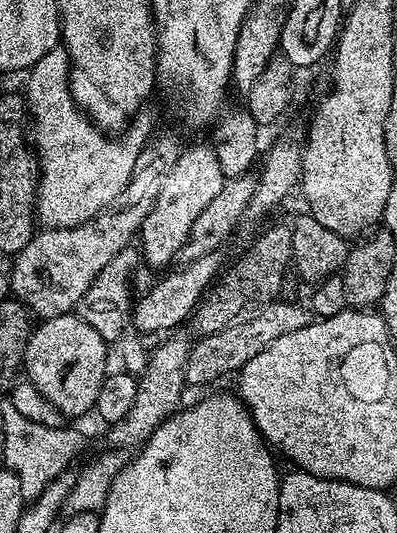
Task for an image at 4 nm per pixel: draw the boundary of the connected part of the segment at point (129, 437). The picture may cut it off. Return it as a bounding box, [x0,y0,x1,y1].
[107,334,193,450]

